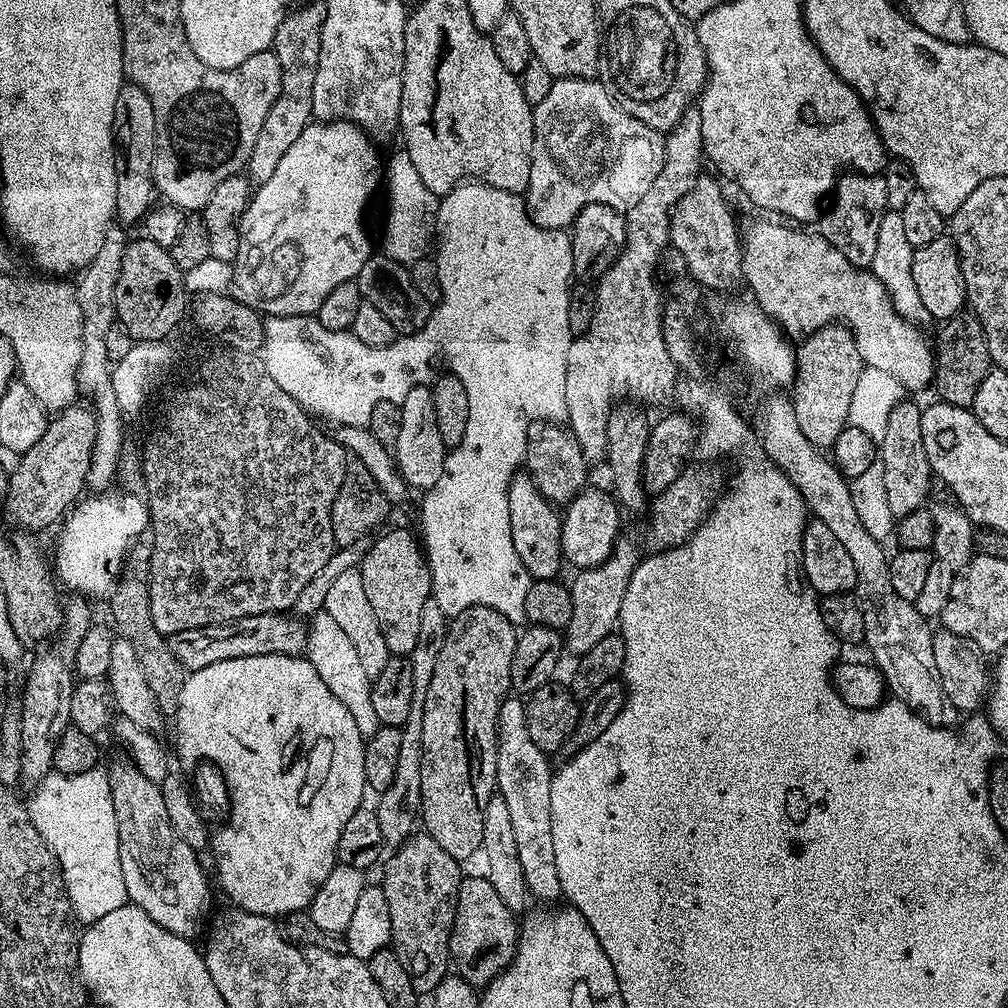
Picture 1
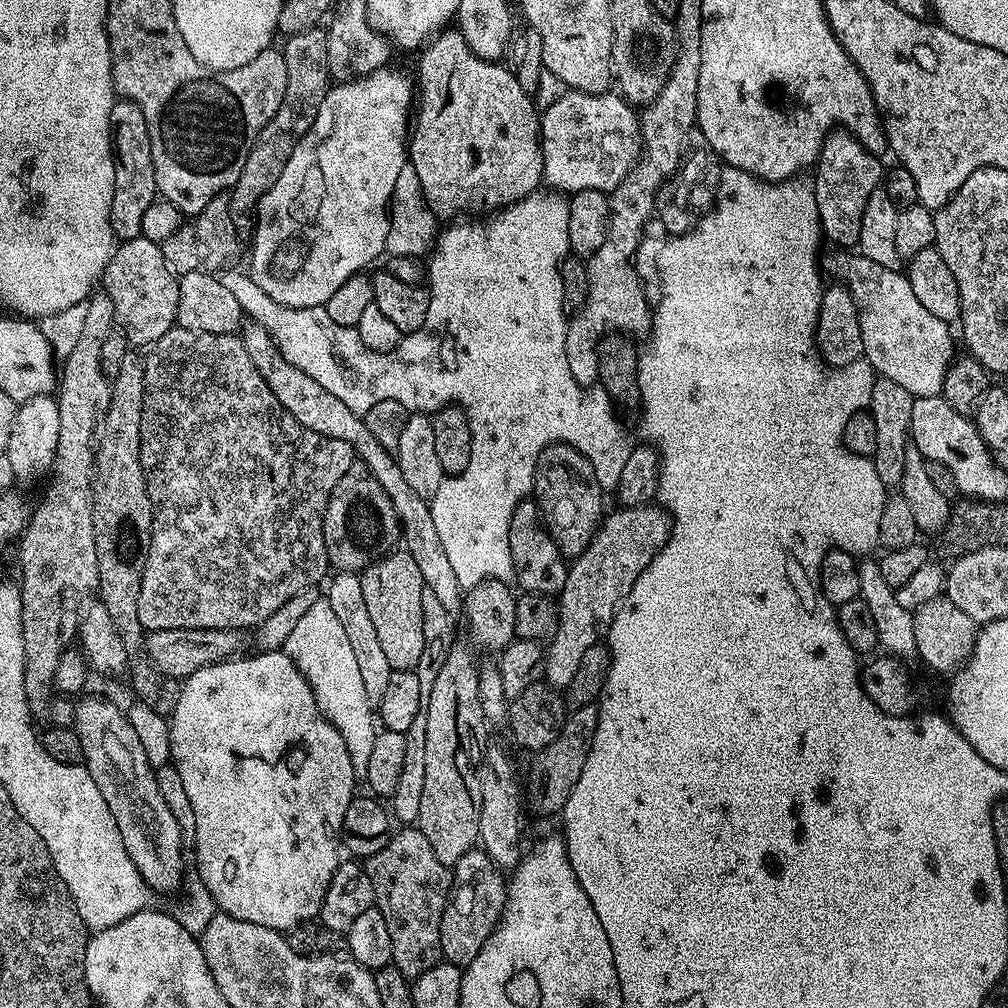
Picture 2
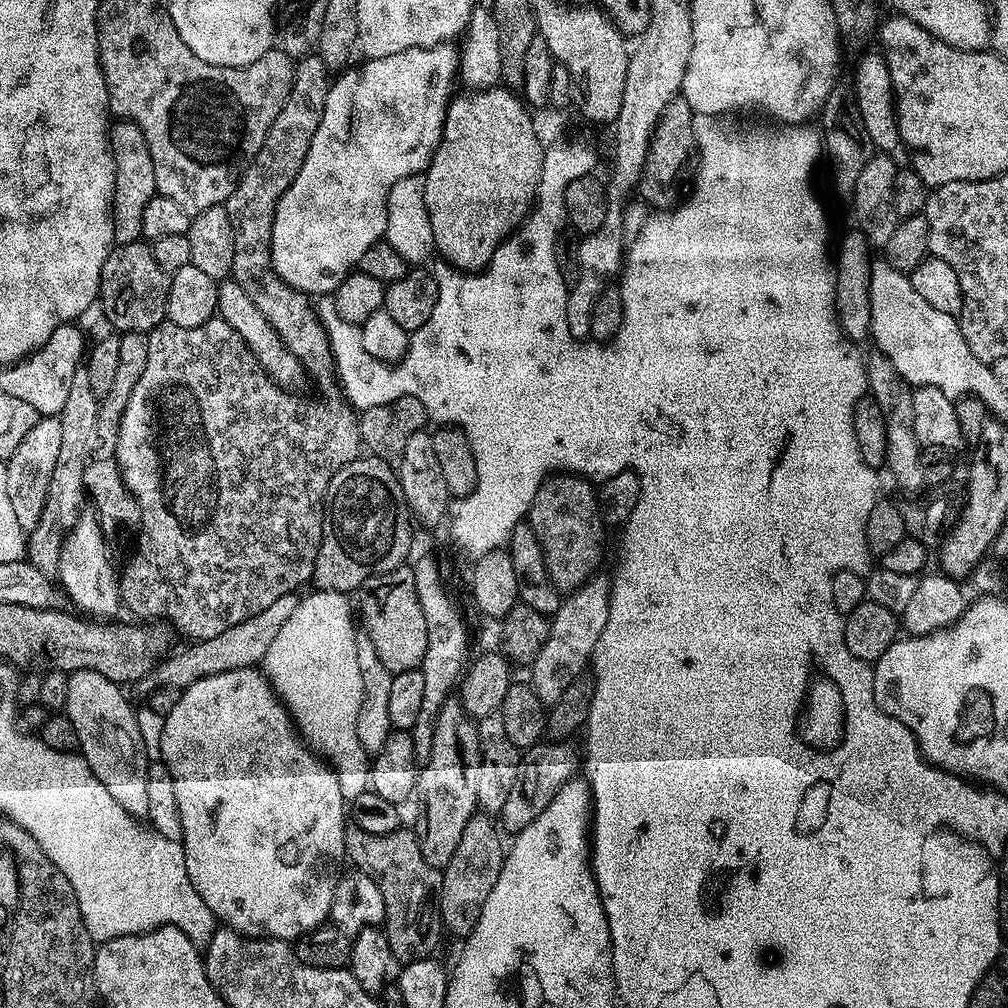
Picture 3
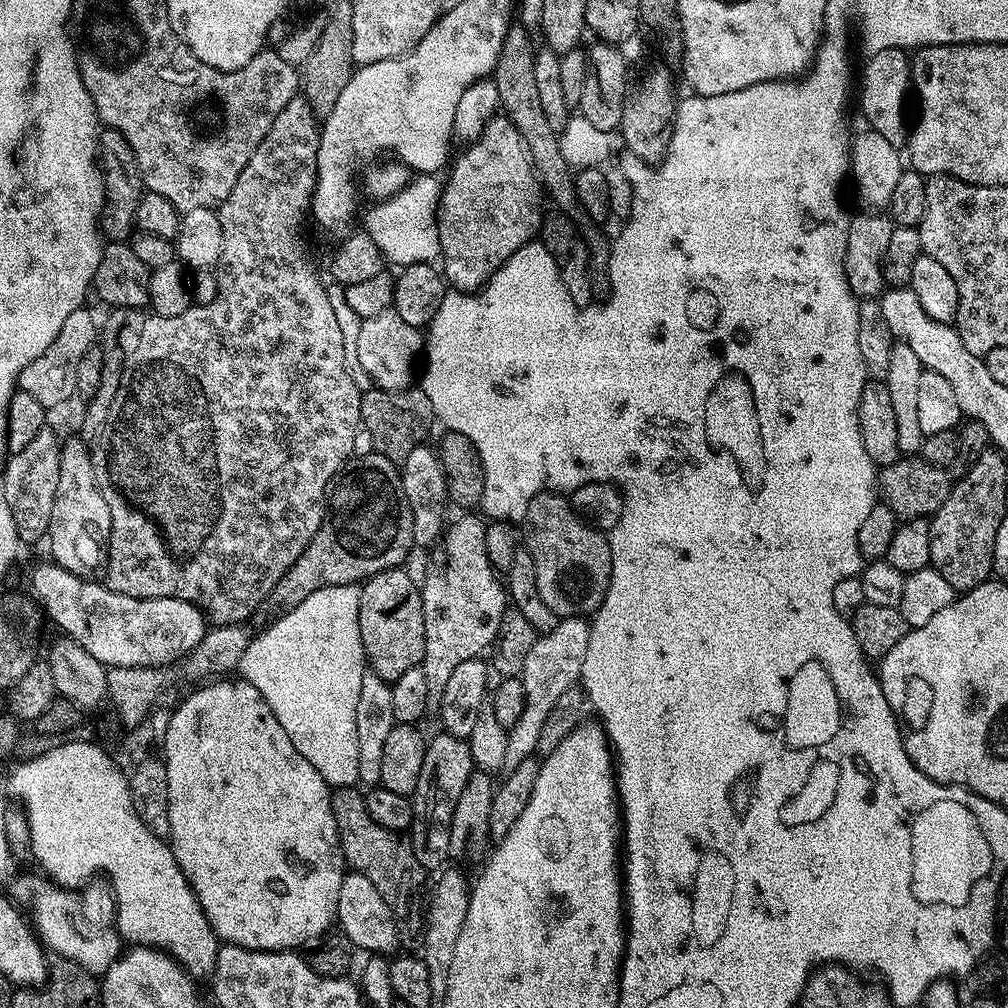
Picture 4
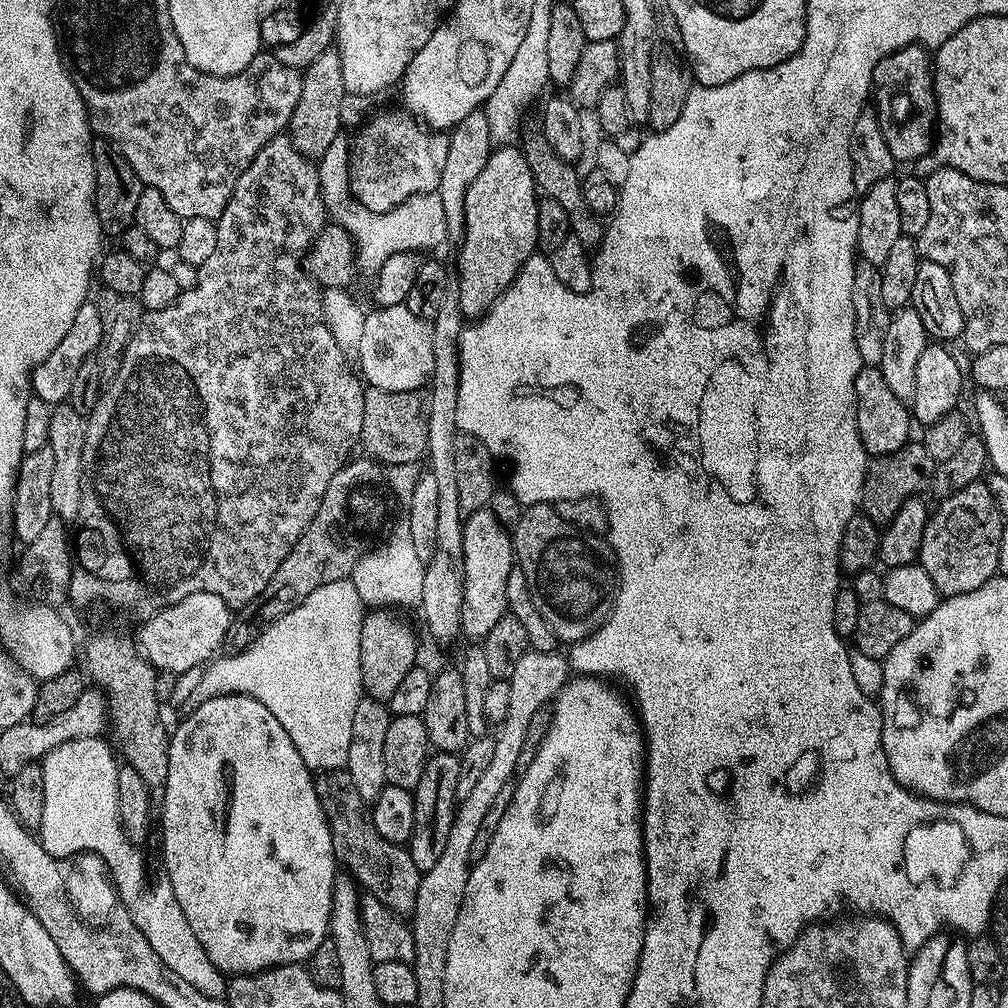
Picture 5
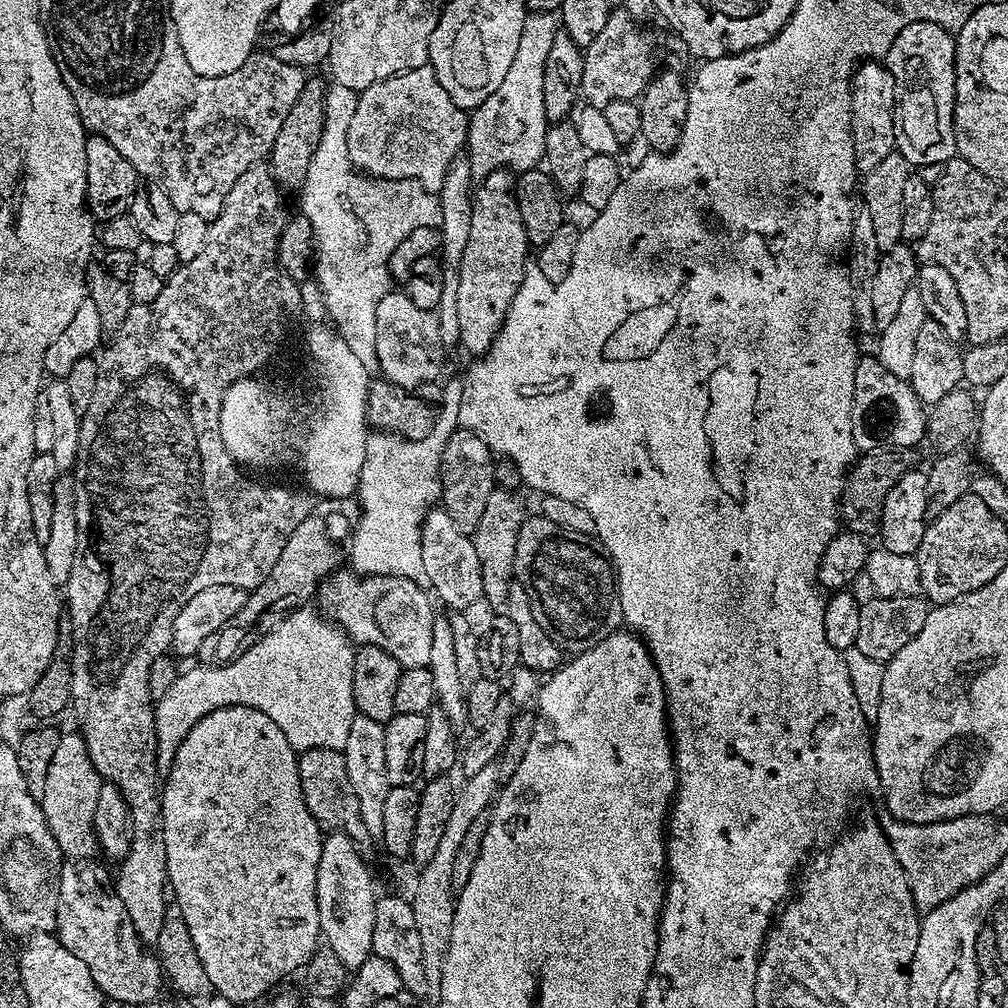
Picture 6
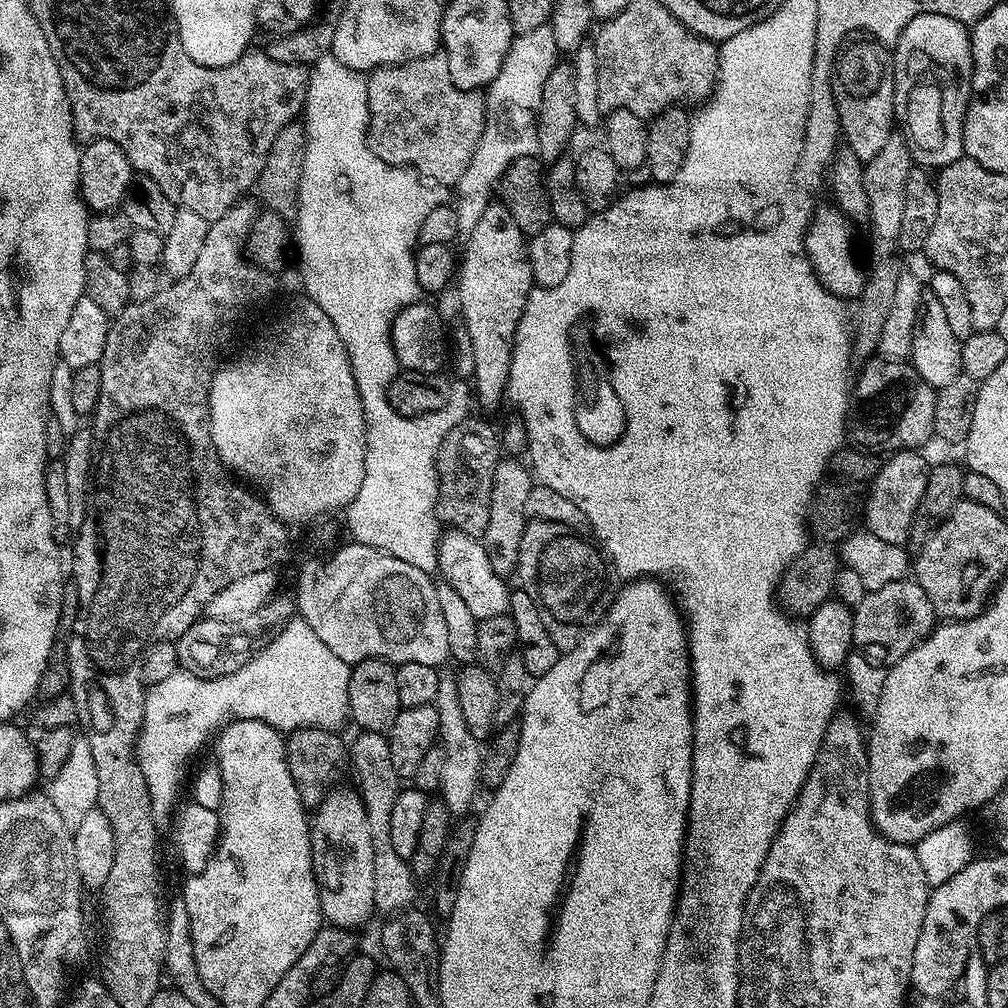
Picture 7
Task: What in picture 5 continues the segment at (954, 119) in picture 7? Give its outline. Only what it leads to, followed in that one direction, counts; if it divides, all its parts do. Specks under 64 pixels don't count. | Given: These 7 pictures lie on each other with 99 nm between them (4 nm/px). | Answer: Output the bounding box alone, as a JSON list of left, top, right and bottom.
[874,44,936,162]

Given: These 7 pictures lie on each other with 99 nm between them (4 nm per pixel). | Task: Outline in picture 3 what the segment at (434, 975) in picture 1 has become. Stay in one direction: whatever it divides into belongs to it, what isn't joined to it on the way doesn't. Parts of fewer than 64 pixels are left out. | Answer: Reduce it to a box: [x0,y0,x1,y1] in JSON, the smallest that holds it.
[344,826,438,965]

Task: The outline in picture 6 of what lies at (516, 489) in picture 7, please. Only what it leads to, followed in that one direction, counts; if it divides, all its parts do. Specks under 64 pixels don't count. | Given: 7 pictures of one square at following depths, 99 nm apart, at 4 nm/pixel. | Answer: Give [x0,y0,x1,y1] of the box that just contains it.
[471,486,526,605]

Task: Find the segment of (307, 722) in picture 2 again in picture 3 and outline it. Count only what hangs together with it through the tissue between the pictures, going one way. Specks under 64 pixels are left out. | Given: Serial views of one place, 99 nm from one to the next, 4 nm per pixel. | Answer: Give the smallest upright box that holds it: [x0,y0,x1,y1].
[159,667,346,942]

